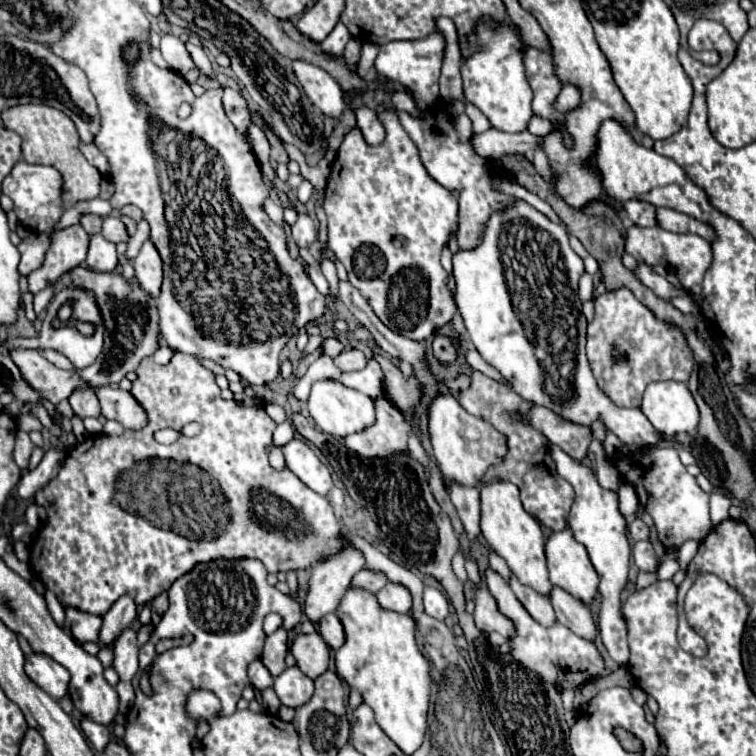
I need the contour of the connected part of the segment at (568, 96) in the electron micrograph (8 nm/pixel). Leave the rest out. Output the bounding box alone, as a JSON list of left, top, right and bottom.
[556,85,580,111]

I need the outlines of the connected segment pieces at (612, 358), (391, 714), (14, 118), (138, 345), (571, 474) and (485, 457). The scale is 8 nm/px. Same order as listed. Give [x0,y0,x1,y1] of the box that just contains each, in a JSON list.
[[588,289,694,407],[336,587,430,755],[2,105,102,205],[68,267,160,386],[552,445,630,665],[428,395,506,485]]

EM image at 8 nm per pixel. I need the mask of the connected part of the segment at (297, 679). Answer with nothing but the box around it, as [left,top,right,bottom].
[274,667,314,709]

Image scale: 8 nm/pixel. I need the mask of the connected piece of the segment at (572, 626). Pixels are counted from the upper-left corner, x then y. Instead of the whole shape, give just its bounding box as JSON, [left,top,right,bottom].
[550,587,598,641]

